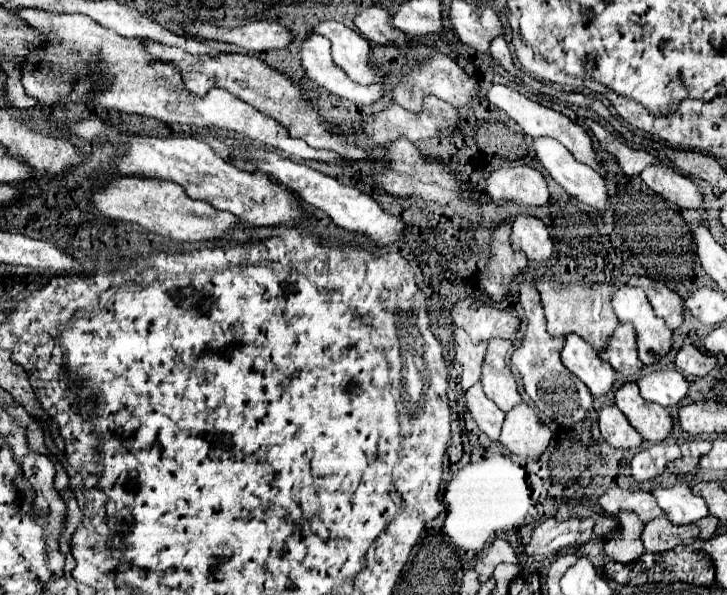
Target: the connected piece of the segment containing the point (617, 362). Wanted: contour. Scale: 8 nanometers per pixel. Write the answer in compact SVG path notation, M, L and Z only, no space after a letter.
M620 324L616 328L616 334L608 340L608 350L600 354L616 372L622 372L624 376L636 376L644 364L638 358L638 346L636 346L636 332L632 326Z

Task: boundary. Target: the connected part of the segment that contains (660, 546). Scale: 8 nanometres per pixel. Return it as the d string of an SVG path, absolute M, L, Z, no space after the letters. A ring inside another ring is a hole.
M666 516L656 518L656 522L646 524L644 532L642 532L642 542L646 552L652 554L660 554L660 552L668 552L678 544L690 544L690 538L684 538L686 526L684 528L674 528ZM672 530L672 534L668 534Z

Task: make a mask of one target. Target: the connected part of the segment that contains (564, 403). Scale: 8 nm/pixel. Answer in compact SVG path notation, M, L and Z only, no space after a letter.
M522 282L520 284L520 306L526 316L526 336L518 350L512 354L512 366L520 372L524 390L528 392L530 400L534 406L552 422L562 424L562 426L572 426L588 414L592 408L592 394L588 388L570 374L570 370L562 364L560 352L564 348L564 338L552 338L546 332L546 318L544 318L544 308L540 302L540 294L534 284Z

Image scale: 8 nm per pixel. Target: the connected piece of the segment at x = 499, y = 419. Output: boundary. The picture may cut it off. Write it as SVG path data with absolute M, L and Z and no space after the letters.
M472 386L472 390L468 390L466 394L466 406L474 418L474 422L478 424L478 428L490 438L490 440L498 440L500 436L500 428L504 422L504 412L484 396L482 386Z

